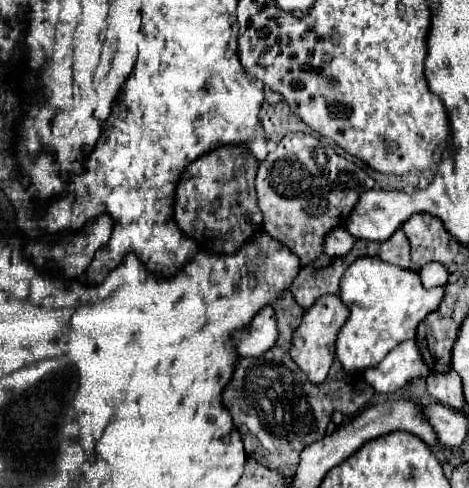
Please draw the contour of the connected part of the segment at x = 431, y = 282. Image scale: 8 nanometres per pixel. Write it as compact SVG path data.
M430 262L430 264L426 264L426 266L420 270L420 278L422 278L424 288L444 286L444 284L446 284L446 278L448 278L448 272L446 272L446 268L442 268L442 264Z

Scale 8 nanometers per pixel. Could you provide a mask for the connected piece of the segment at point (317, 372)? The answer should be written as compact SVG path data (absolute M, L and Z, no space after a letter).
M328 294L318 298L318 302L306 310L302 324L296 328L294 336L292 336L292 348L290 348L290 356L292 360L298 364L300 370L306 372L308 380L312 384L320 384L326 380L328 370L334 362L334 342L336 342L336 334L342 328L342 324L348 318L348 308L344 306L344 302L336 296L336 294Z

